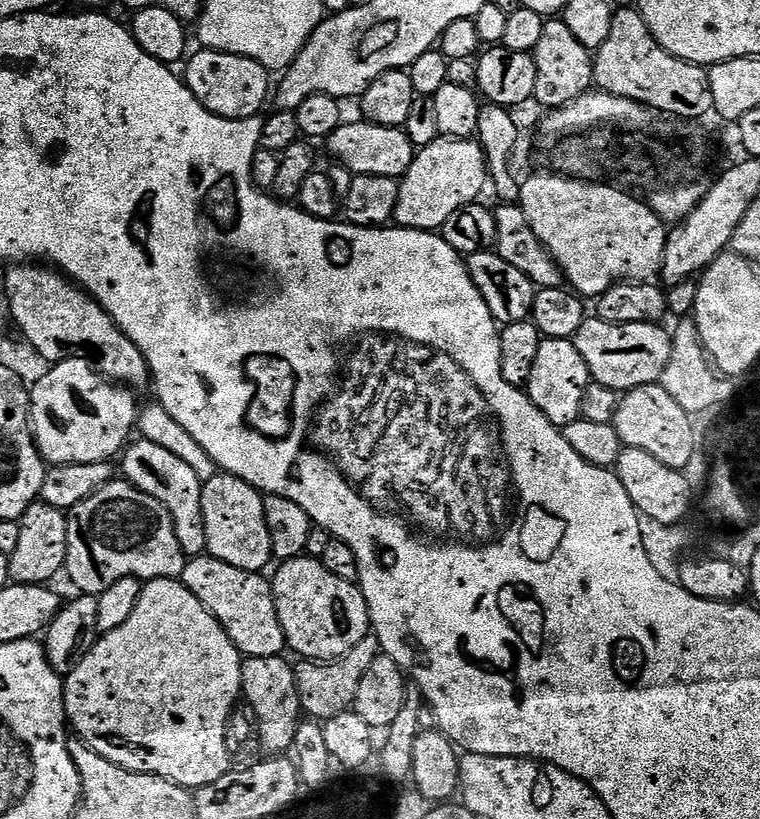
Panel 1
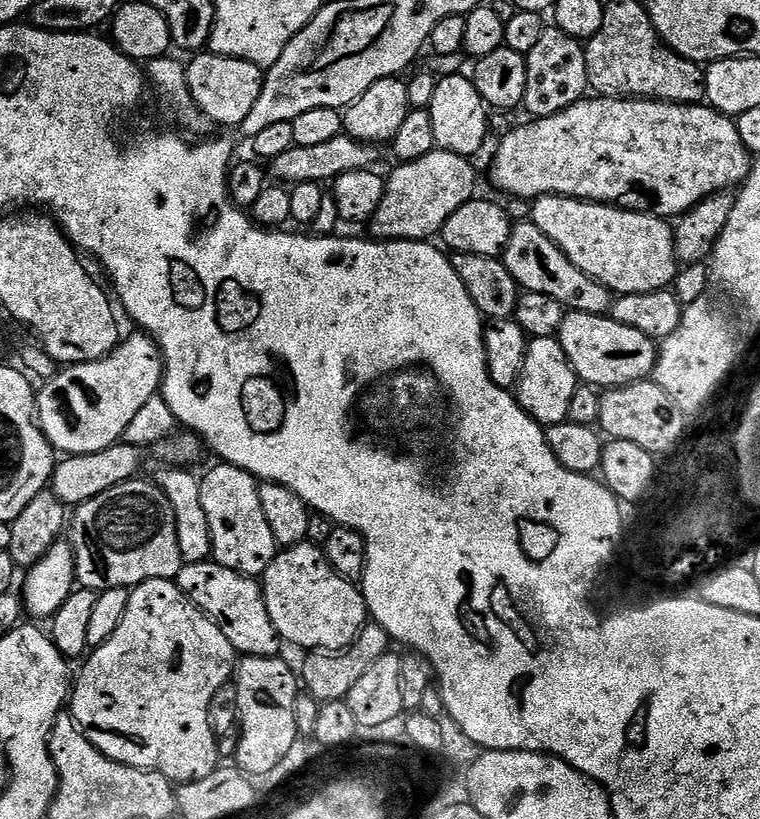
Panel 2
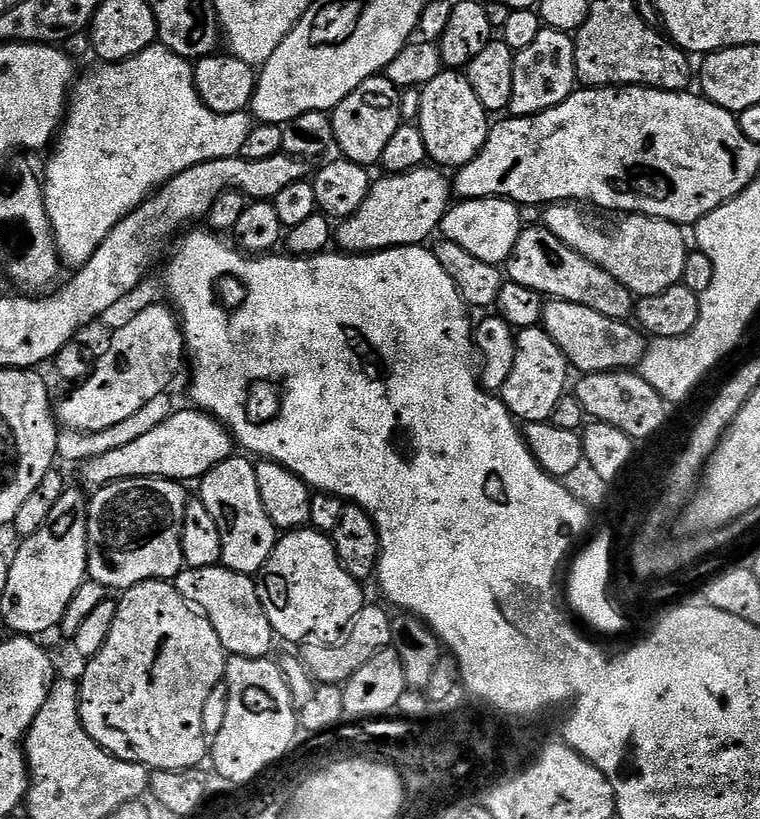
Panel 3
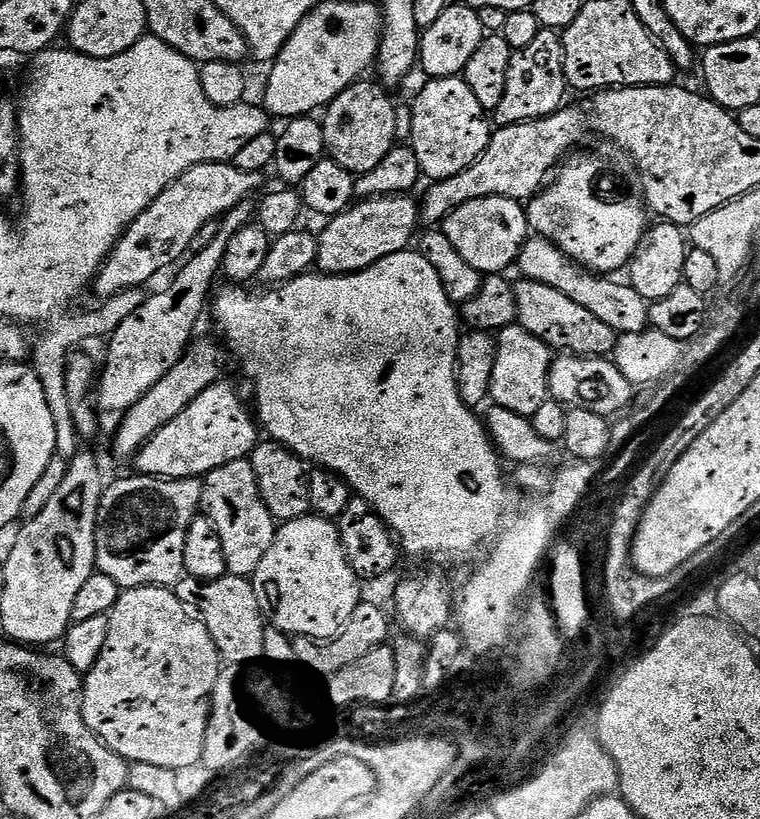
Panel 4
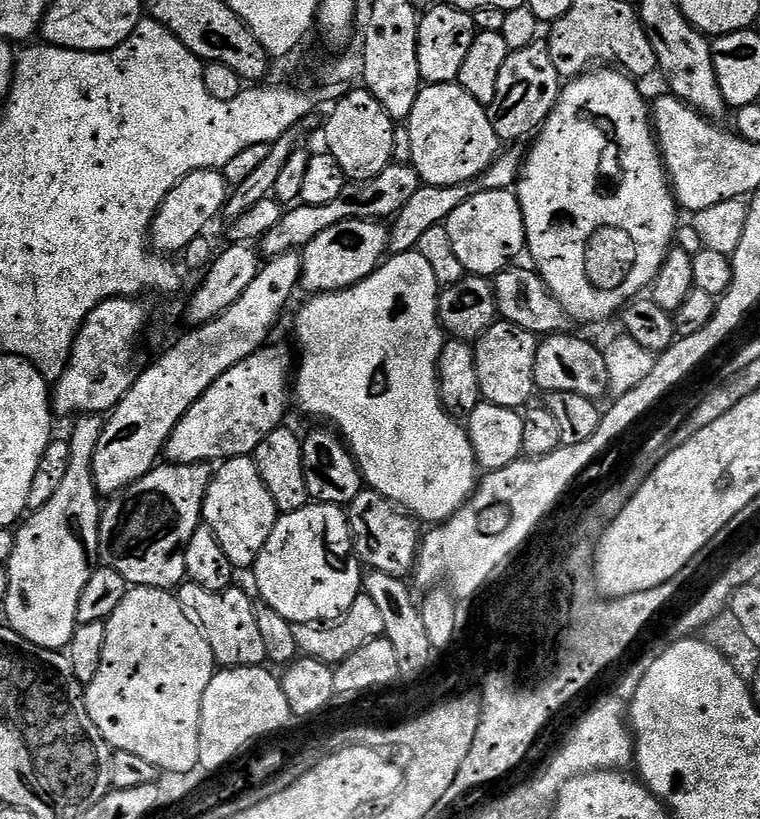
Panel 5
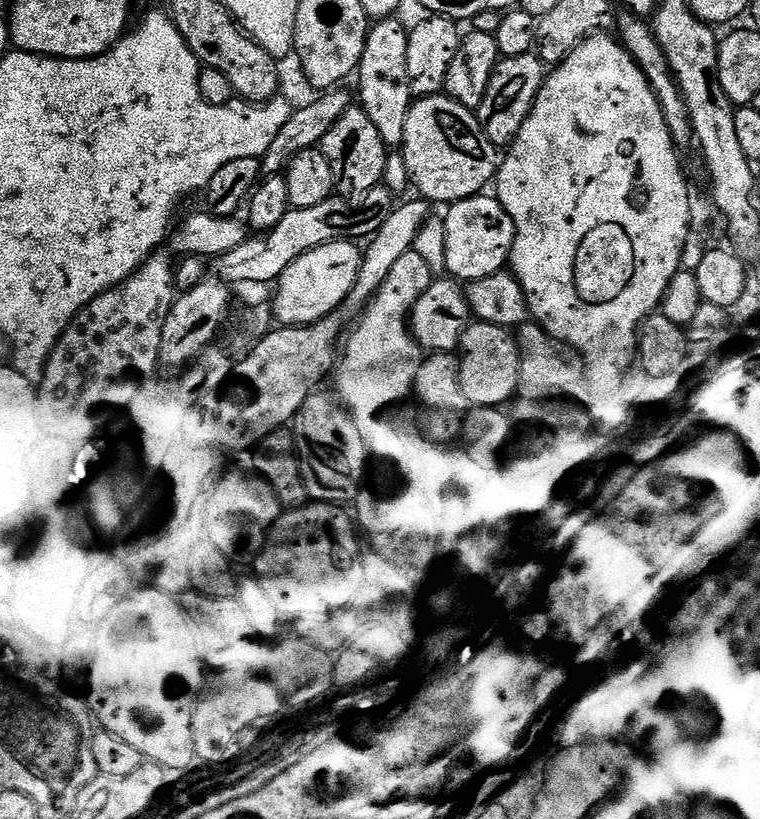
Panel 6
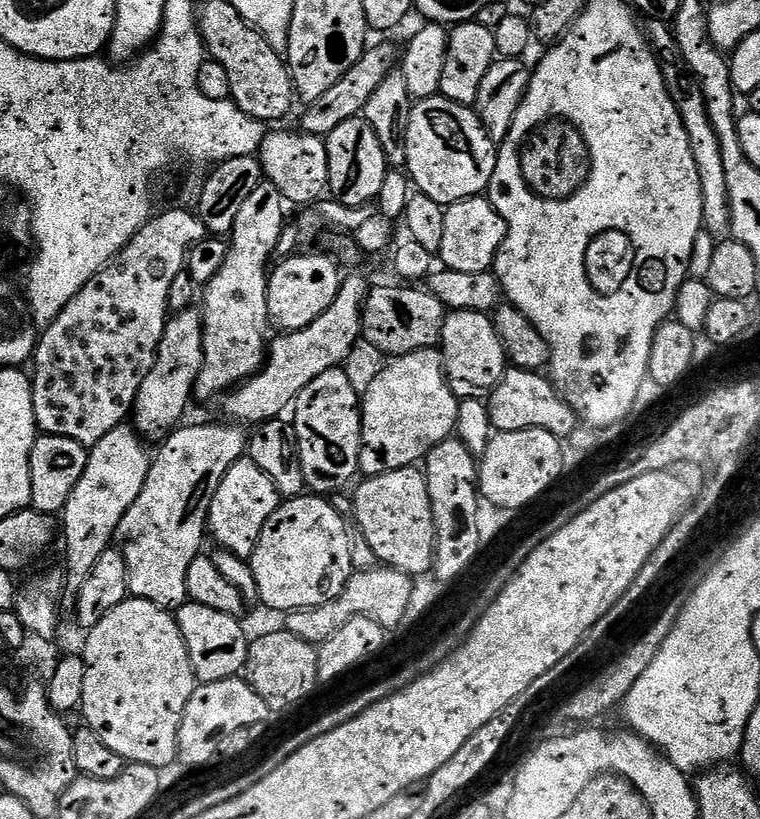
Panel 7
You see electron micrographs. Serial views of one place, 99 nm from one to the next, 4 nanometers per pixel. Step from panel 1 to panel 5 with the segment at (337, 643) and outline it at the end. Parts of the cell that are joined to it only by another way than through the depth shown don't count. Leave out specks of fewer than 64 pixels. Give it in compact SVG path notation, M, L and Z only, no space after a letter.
M310 502L302 510L277 515L274 530L270 530L270 538L266 538L266 546L262 546L254 565L260 600L288 620L291 625L320 626L325 622L339 621L362 596L362 565L359 559L353 556L348 513L341 505Z

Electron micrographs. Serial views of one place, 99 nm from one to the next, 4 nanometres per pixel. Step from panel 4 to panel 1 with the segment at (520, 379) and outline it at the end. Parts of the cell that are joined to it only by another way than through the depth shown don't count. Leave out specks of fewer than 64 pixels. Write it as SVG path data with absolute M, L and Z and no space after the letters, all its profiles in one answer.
M541 339L538 346L538 358L534 358L534 370L530 370L530 378L526 385L528 397L550 418L555 428L563 429L570 422L581 419L582 394L586 394L590 383L588 367L582 362L582 354L578 354L572 340Z

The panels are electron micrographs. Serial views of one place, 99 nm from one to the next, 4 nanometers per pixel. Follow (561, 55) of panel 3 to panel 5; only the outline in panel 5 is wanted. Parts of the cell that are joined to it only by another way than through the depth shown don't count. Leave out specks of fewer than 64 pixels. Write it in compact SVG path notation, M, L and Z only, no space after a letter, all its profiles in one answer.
M537 42L517 52L509 51L506 62L498 73L494 102L486 106L490 126L494 126L496 137L502 142L520 140L528 135L531 137L543 126L550 110L554 110L561 87L562 77L558 70L554 70L554 62L550 62L547 43Z

